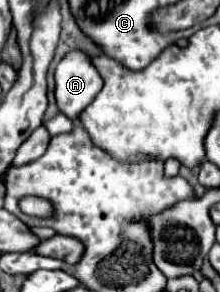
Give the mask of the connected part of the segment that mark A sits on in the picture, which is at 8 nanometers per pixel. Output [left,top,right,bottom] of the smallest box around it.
[55,50,103,120]

